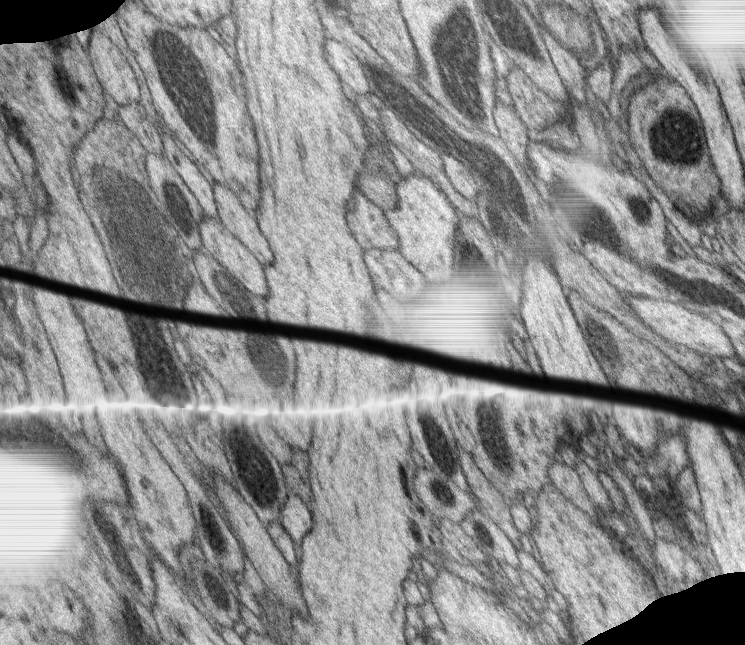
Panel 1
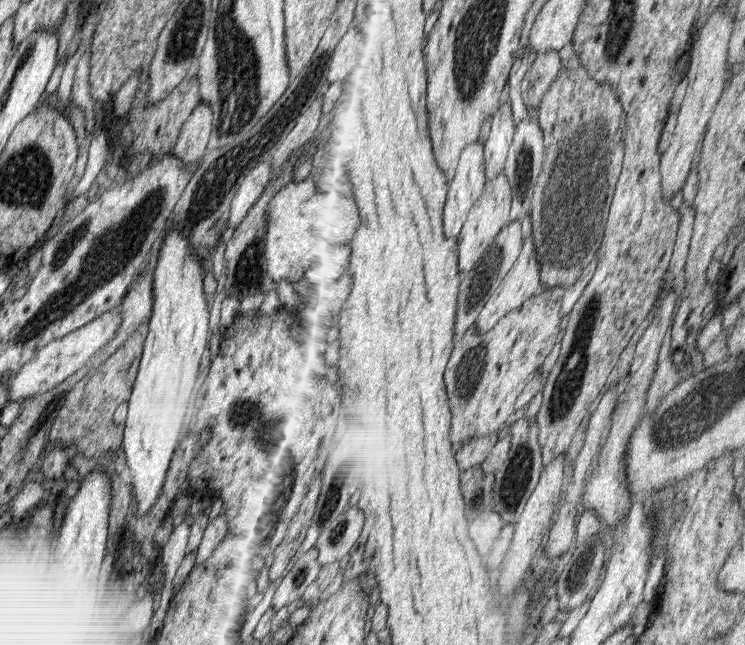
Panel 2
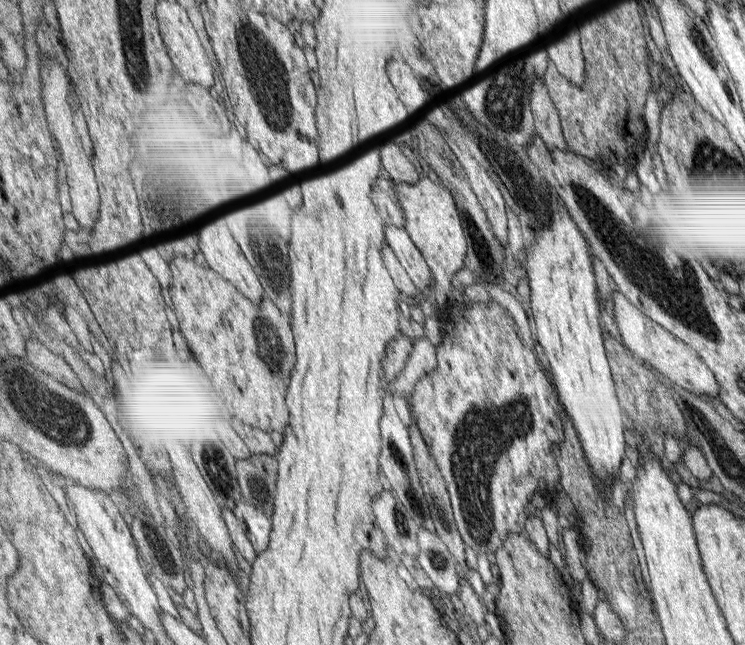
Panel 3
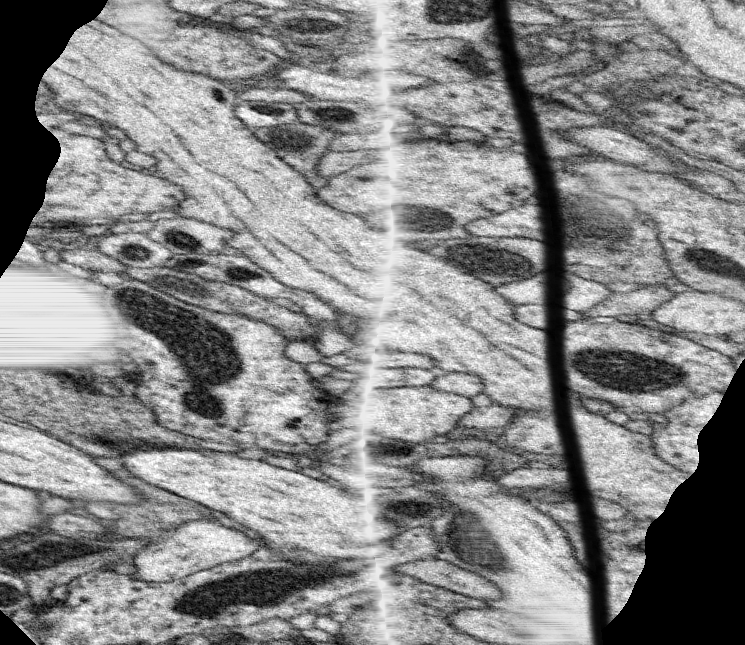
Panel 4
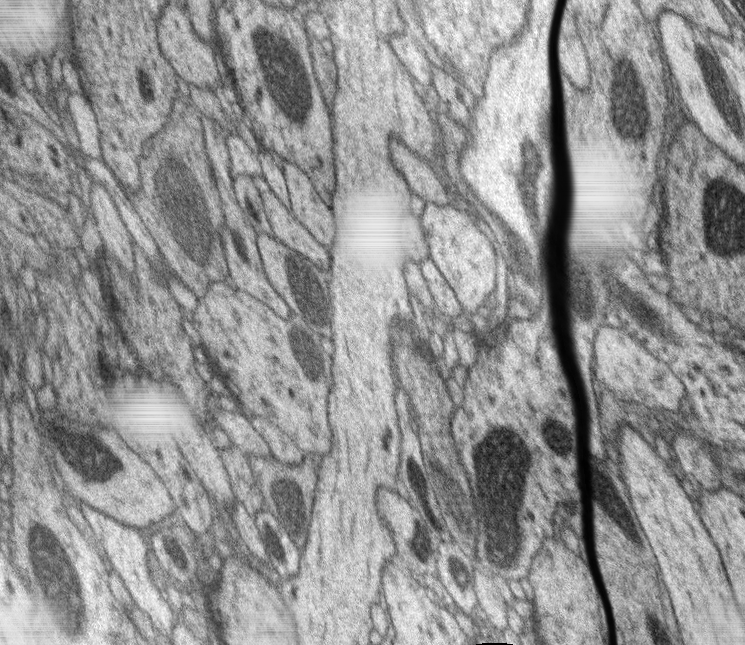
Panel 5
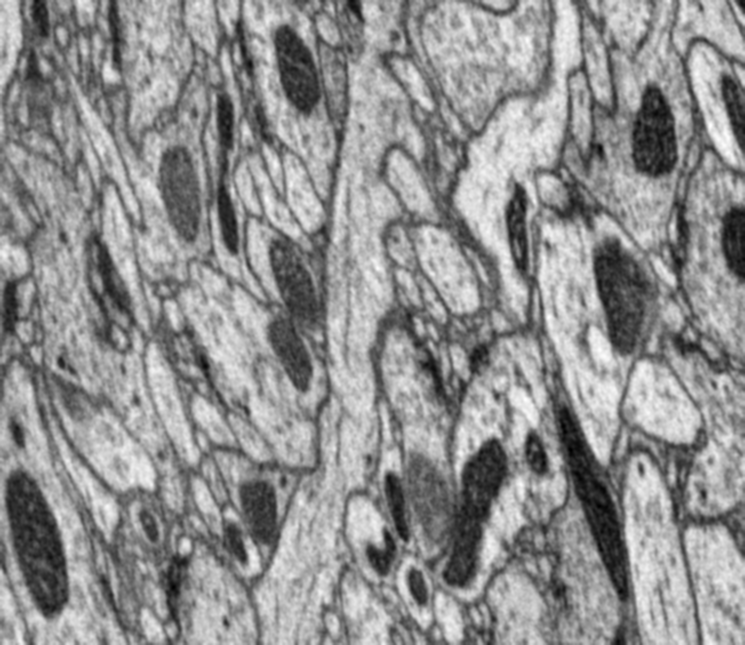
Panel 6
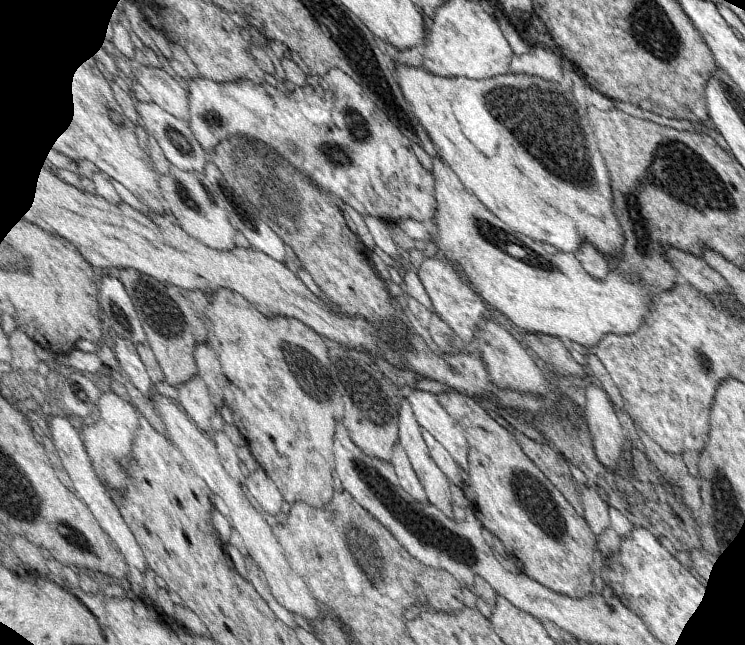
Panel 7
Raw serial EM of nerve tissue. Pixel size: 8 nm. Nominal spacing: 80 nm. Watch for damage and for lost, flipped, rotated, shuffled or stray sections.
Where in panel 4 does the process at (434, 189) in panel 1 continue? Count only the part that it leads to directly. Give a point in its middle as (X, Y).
(415, 416)

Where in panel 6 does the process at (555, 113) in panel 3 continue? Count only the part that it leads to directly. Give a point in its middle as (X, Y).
(582, 127)

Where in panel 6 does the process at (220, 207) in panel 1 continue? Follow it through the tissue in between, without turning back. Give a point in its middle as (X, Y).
(301, 199)

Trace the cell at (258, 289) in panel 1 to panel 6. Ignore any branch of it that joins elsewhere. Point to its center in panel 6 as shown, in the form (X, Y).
(277, 214)

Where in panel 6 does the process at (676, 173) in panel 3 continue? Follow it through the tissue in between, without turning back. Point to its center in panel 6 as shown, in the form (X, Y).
(734, 268)

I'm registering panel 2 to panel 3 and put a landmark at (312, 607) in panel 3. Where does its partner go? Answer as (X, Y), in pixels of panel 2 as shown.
(426, 619)

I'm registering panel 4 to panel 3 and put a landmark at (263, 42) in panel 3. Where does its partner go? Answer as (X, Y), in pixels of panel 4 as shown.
(666, 384)

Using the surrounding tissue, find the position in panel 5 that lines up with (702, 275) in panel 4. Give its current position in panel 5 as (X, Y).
(156, 71)

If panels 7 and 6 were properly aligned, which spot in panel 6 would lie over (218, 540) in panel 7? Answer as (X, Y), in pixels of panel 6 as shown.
(115, 331)

